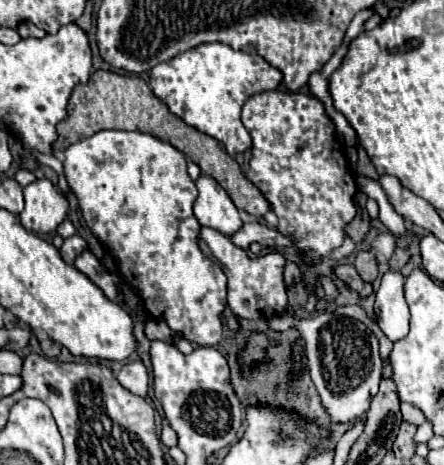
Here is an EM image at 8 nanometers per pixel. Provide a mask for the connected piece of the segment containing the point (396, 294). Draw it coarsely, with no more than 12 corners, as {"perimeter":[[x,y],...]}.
{"perimeter":[[382,276],[374,312],[394,342],[406,336],[410,310],[404,276]]}

